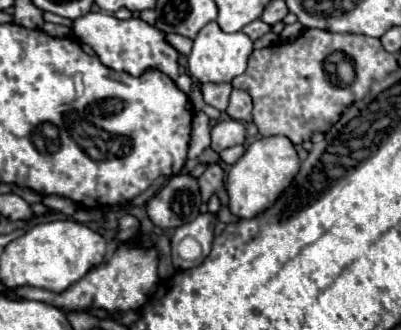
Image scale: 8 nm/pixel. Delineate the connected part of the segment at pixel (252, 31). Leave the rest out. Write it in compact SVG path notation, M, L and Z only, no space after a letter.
M253 20L251 24L247 24L247 26L243 26L243 32L251 38L251 40L257 40L257 38L261 38L263 34L267 34L271 30L271 26L267 26L263 20Z

